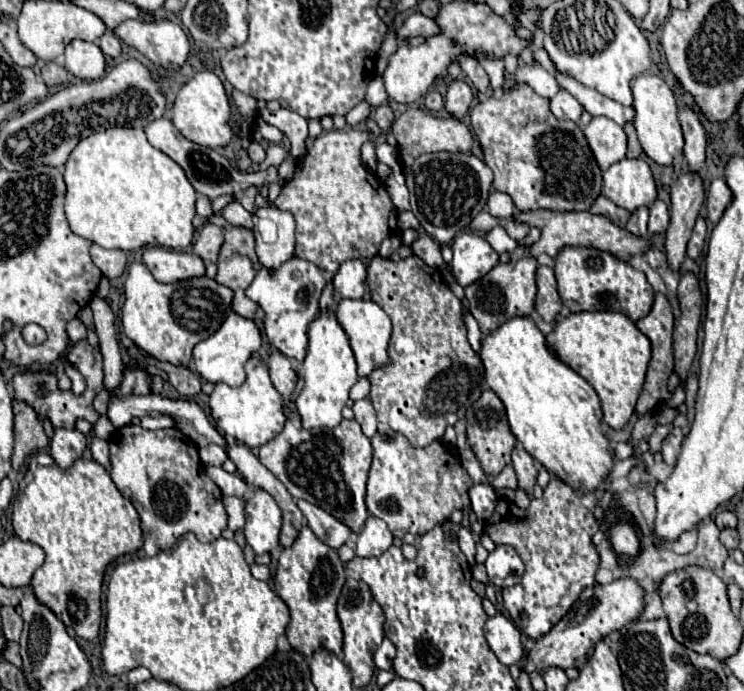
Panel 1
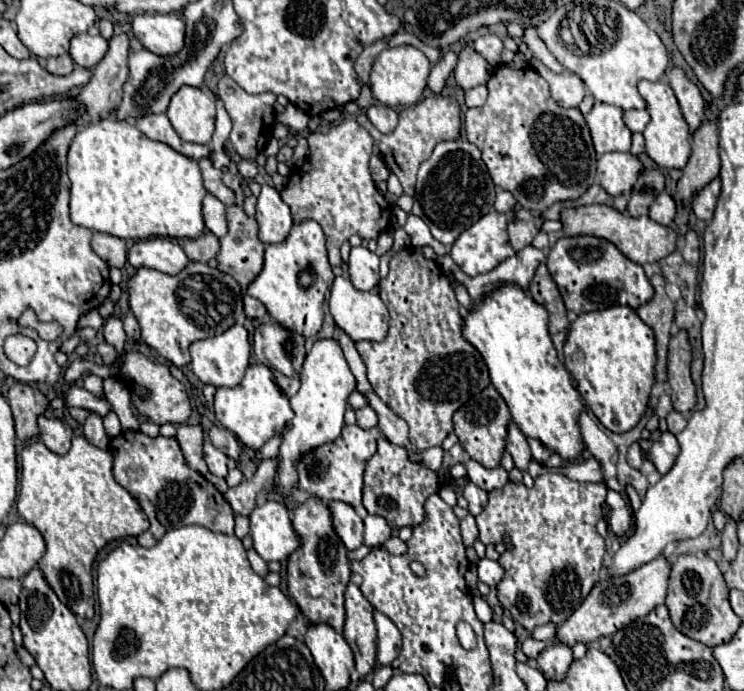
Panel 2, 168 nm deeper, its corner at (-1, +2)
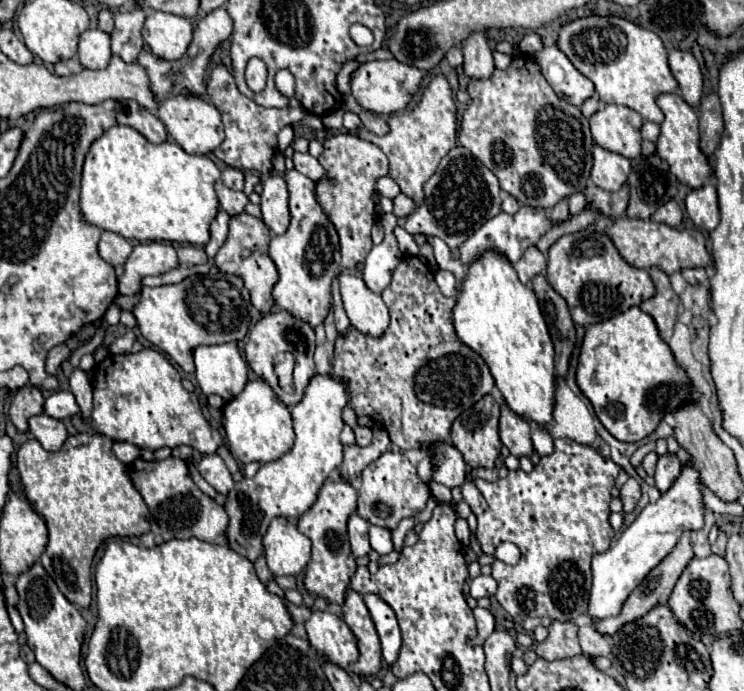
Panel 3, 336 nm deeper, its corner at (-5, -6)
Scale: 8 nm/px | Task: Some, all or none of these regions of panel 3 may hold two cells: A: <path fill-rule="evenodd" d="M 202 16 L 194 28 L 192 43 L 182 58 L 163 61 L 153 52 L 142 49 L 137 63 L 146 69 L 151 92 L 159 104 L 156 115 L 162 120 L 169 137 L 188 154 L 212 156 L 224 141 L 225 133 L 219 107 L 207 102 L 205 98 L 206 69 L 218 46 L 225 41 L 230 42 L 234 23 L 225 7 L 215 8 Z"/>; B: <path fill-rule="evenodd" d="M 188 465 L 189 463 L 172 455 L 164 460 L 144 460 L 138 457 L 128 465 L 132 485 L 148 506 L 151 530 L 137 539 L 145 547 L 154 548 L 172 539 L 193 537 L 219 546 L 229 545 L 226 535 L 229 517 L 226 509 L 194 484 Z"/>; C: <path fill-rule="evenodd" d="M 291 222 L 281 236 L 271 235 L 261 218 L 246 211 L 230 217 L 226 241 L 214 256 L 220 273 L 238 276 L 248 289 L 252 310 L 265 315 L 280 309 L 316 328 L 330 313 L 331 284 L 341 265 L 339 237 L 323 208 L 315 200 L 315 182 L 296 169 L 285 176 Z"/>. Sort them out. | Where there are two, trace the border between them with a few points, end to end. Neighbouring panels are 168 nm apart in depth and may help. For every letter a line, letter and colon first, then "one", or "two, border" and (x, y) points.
A: two, border (204, 98), (195, 94), (179, 94), (166, 98), (159, 105)
B: one
C: two, border (273, 236), (269, 240), (268, 255), (277, 272), (277, 280), (270, 293), (276, 308)

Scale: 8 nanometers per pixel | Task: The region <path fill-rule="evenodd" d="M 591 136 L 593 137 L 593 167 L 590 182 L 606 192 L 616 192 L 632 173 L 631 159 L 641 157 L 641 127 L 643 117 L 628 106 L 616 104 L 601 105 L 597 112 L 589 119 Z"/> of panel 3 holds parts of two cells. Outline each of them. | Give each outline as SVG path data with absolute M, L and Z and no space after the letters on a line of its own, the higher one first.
M616 104L601 105L589 119L593 143L600 148L608 149L635 159L641 157L641 127L643 117L628 106Z
M593 146L593 167L590 182L606 192L616 192L624 184L632 173L631 159L625 158L608 149Z

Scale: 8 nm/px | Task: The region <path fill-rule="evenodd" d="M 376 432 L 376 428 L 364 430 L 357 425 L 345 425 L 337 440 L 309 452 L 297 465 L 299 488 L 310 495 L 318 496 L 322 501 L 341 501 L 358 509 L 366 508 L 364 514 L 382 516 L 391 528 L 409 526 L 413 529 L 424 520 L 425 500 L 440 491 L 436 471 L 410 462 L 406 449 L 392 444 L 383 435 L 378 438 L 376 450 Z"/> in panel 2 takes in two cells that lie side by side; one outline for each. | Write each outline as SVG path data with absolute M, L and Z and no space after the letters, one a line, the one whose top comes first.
M345 425L337 440L318 447L315 451L309 452L297 465L299 473L299 488L310 495L318 496L322 501L341 501L352 505L355 508L362 508L363 477L367 462L376 453L376 428L364 430L357 425Z
M383 435L378 438L376 453L370 457L364 471L362 510L367 515L382 516L391 528L400 529L409 526L411 529L424 520L424 502L428 496L439 493L437 474L420 464L413 464L403 446L397 446Z

